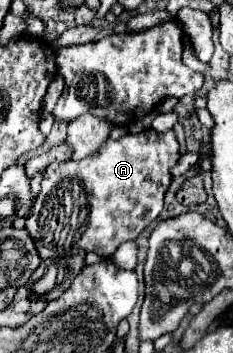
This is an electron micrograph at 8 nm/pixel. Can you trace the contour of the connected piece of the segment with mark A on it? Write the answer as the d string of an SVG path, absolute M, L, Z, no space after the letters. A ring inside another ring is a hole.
M147 130L141 134L127 134L119 140L107 140L107 146L103 146L103 150L97 150L93 156L79 162L69 160L63 164L47 166L41 180L41 194L35 200L31 218L27 218L25 222L39 258L65 258L77 254L79 250L109 258L119 248L119 244L135 240L161 214L163 196L171 184L171 168L177 164L177 160L179 142L173 130L163 134Z

